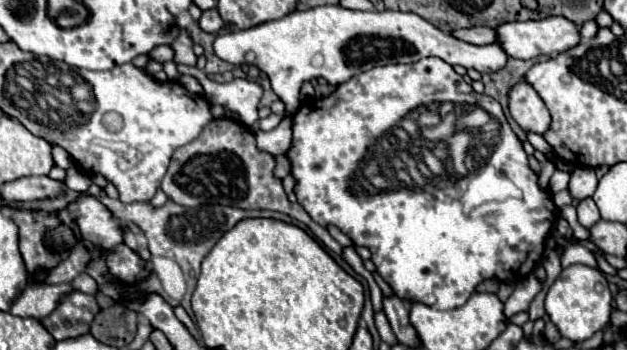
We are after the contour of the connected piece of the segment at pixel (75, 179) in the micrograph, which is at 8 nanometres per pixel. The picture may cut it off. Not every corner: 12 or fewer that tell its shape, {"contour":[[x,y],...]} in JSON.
{"contour":[[80,168],[66,170],[66,182],[74,192],[88,192],[90,176]]}

